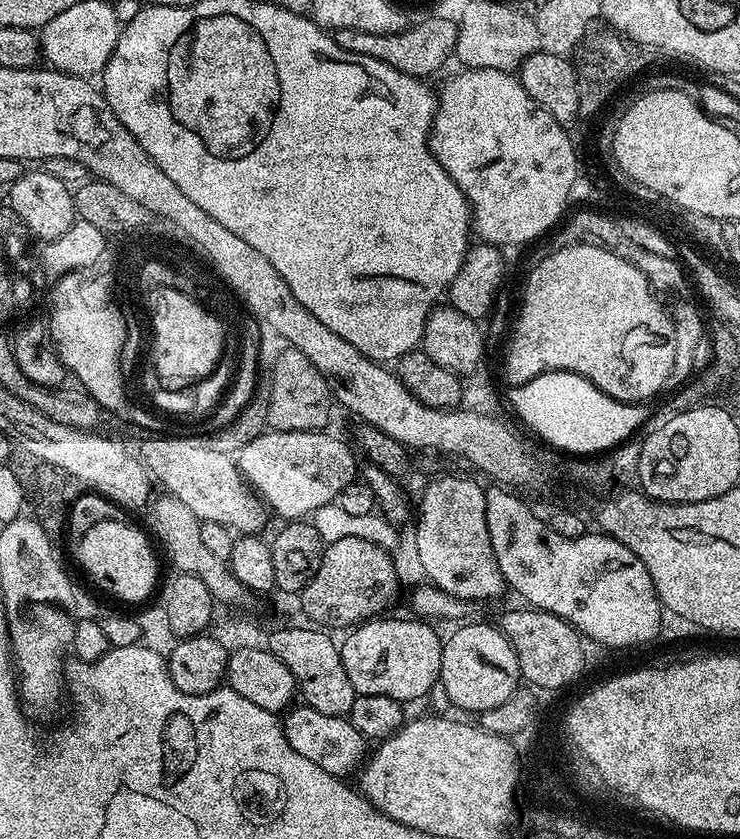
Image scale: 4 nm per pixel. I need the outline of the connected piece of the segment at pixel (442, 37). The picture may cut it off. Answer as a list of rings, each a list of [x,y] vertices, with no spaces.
[[[429,15],[429,20],[424,20],[421,24],[413,23],[402,32],[394,34],[370,34],[369,32],[355,32],[354,30],[335,29],[334,39],[342,50],[350,50],[354,54],[366,54],[366,58],[378,58],[378,62],[386,62],[386,66],[394,66],[402,74],[410,74],[421,78],[431,77],[431,72],[436,72],[449,59],[453,59],[456,51],[456,29],[457,24],[452,20]]]

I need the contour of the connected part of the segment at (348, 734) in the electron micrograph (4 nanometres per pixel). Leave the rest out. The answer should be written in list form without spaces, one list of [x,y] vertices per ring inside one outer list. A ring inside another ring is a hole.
[[[300,702],[289,707],[282,716],[282,727],[286,734],[286,742],[294,746],[302,758],[314,762],[314,766],[322,766],[326,774],[348,778],[363,765],[366,759],[366,741],[358,730],[354,730],[352,721],[343,716],[331,716],[314,710],[309,704]]]

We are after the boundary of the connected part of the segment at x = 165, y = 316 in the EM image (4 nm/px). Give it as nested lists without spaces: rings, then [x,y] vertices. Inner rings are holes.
[[[173,288],[155,289],[147,297],[152,311],[152,360],[154,372],[197,382],[211,375],[221,360],[226,328],[200,300]]]

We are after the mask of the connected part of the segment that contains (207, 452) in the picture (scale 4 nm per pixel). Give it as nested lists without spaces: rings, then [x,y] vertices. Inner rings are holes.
[[[164,436],[153,439],[149,460],[149,473],[158,481],[165,493],[177,496],[201,522],[218,522],[236,534],[256,534],[264,524],[266,505],[250,491],[240,474],[235,459],[226,453],[212,450],[203,440],[192,436]]]

